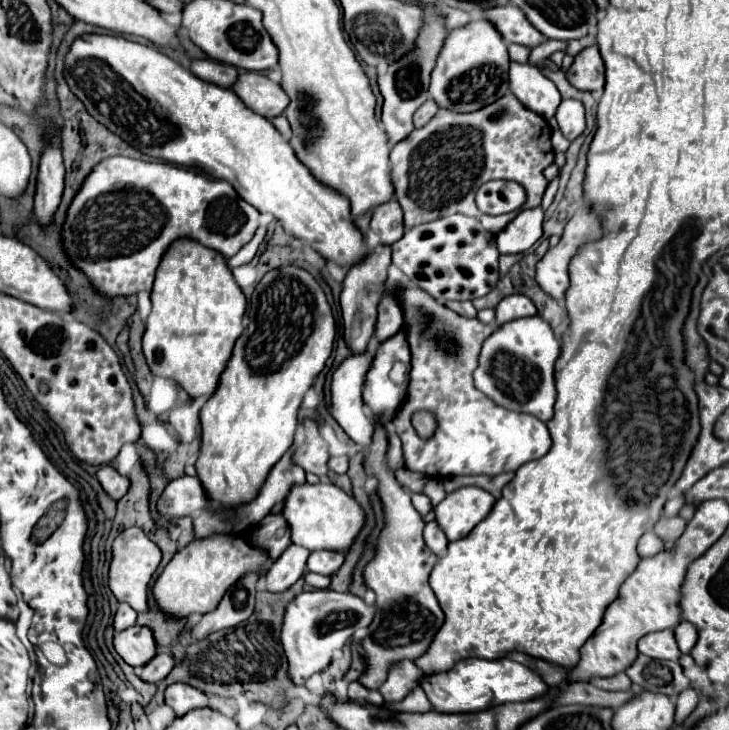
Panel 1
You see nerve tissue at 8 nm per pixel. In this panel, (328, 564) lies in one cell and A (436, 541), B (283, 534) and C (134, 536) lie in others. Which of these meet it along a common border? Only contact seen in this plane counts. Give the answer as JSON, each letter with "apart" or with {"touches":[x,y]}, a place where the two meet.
{"A":"apart","B":"apart","C":"apart"}

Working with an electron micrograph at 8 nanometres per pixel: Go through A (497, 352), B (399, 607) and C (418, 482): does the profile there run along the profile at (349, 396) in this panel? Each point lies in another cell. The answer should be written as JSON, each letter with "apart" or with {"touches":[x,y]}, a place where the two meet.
{"A":"apart","B":{"touches":[372,436]},"C":"apart"}

